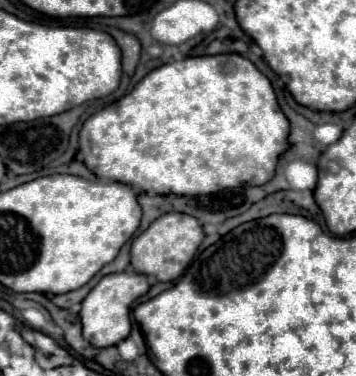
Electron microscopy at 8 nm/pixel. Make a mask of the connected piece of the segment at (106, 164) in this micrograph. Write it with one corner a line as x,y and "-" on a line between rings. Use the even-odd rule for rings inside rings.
216,54
216,56
196,56
196,58
184,58
172,64
164,64
150,74
146,74
136,88
120,98
118,102
110,104
108,108
96,112
90,116
82,130
80,130
80,152
84,156
84,164
90,172
94,172
100,180
114,180
122,184
130,184
140,192
154,192
154,194
180,194
180,196
200,196
200,194
216,194
218,190
230,190
240,186
264,186
274,178
278,158
290,148
288,134
290,134
290,122
282,114
276,94
272,90
270,80
244,56
240,54

